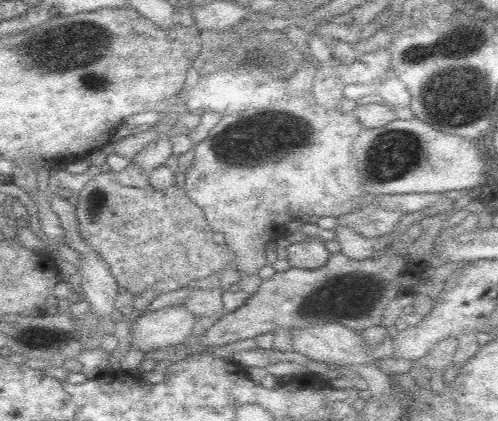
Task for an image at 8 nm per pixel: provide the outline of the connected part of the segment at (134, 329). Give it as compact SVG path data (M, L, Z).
M181 304L143 311L131 326L131 348L172 350L190 337L195 317Z

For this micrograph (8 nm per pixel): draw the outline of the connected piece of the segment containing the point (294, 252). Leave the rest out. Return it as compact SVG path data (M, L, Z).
M319 235L305 236L305 239L286 247L290 266L315 269L323 268L331 253L326 249L326 242Z

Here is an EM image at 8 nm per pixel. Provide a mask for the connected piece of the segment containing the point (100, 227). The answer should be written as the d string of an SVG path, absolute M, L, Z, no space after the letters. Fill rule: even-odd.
M102 172L94 176L79 193L75 210L82 237L88 240L100 253L100 257L108 263L119 287L134 296L144 294L149 289L154 290L156 297L179 289L189 289L198 283L206 282L208 278L216 278L216 272L222 270L226 264L226 268L235 267L232 252L212 240L214 232L208 226L202 208L192 204L188 194L176 184L164 190L152 188L150 184L140 188L123 186L116 173Z

